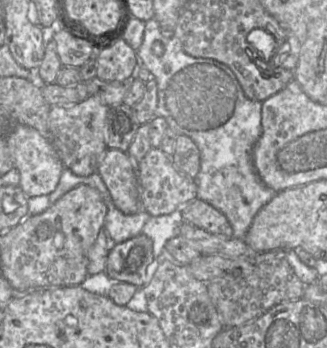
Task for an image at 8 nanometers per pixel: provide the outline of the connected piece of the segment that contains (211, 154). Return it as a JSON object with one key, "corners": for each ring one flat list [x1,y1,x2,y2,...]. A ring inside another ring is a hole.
{"corners":[[154,17,145,22,143,42,136,52,139,65,148,69,157,82,156,114,164,117,169,127,177,135,190,137,199,148,200,169,194,178,197,184,196,198,222,212,233,229,233,237,243,239,255,215,277,194,262,181,252,158,253,147,262,133,263,101,249,99,236,75,226,64,211,58,196,58,187,54,180,40,174,35,167,36],[156,41,161,42,164,46,162,56,156,56,152,51,153,43]]}

